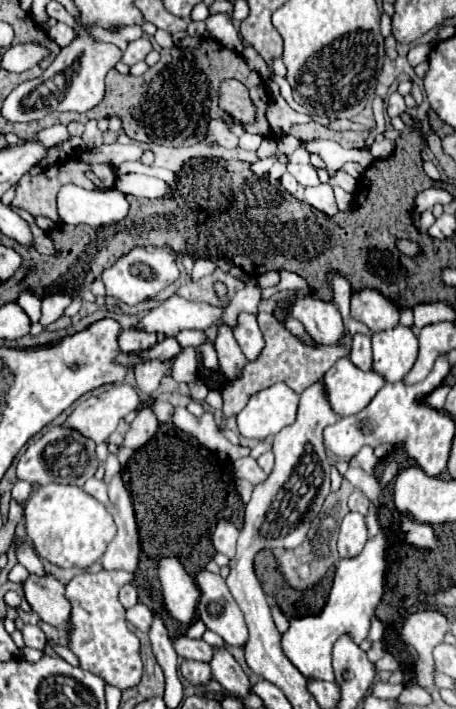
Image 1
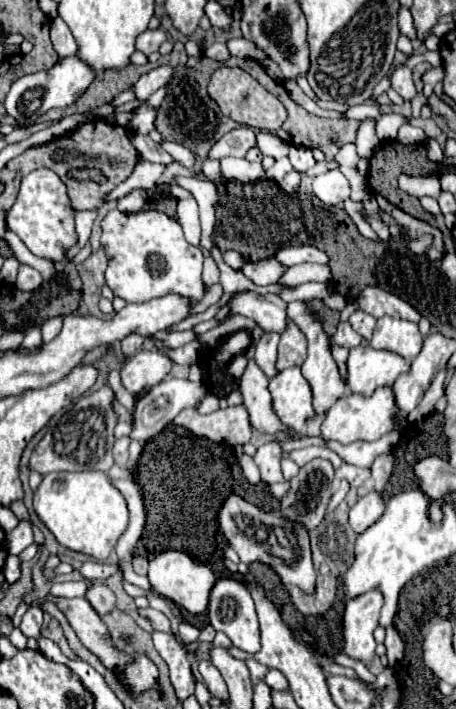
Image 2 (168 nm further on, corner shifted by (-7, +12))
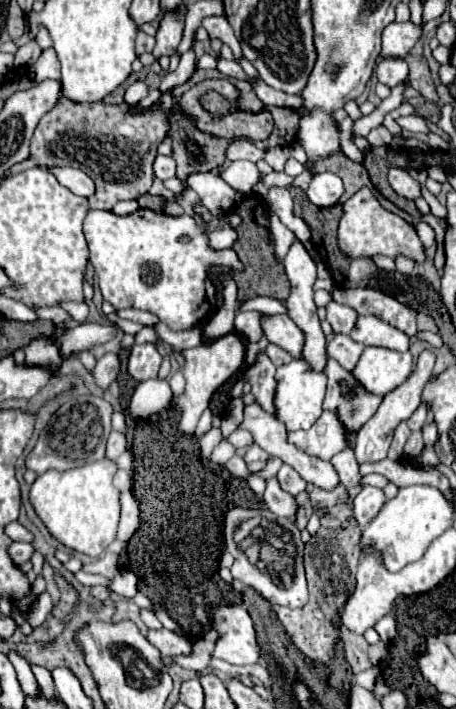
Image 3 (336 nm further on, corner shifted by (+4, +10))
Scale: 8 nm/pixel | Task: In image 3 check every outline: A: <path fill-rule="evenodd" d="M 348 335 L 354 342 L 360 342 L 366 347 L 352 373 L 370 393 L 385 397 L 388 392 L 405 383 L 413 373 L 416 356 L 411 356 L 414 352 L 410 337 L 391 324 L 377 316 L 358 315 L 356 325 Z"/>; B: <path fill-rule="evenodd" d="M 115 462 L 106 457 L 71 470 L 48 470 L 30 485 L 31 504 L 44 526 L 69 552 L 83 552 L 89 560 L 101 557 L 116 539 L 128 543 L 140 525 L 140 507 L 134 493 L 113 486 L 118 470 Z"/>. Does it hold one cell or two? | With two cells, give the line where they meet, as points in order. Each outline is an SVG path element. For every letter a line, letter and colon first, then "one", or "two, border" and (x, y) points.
A: two, border (366, 347), (374, 345), (388, 347), (396, 351), (411, 350)
B: two, border (121, 490), (119, 493), (119, 520), (116, 538)

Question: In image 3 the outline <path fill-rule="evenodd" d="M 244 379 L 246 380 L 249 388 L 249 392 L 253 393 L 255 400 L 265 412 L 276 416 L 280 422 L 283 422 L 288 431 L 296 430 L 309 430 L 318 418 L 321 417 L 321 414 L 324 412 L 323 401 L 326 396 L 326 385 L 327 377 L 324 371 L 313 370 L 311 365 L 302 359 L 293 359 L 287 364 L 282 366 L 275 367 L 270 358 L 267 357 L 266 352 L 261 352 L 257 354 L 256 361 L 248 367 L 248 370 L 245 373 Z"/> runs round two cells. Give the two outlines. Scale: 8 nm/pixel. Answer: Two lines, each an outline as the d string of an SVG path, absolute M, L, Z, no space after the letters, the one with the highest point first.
M266 352L257 354L256 361L248 367L244 379L246 380L249 392L253 393L255 400L265 412L276 416L274 406L274 395L277 391L277 382L275 379L276 367L267 357Z
M293 359L276 367L277 391L274 395L276 417L283 422L288 431L309 430L324 412L323 401L326 396L327 377L324 371L313 370L302 359Z

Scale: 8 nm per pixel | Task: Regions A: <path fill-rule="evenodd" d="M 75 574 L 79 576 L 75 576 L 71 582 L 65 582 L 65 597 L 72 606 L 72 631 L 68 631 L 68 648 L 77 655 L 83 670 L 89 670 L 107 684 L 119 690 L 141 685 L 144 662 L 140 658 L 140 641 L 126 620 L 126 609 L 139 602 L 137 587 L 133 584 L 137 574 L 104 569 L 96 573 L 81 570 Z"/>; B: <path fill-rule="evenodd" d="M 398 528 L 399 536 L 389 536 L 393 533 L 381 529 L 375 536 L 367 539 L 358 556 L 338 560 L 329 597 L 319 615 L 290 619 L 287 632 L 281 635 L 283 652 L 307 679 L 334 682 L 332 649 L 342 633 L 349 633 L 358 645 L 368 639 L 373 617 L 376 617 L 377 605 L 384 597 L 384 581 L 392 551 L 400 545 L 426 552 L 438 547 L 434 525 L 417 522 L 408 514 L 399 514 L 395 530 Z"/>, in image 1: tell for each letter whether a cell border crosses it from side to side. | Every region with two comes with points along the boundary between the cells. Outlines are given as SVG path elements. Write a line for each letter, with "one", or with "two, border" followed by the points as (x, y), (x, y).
A: two, border (132, 583), (127, 582), (118, 591), (117, 596), (125, 609)
B: one

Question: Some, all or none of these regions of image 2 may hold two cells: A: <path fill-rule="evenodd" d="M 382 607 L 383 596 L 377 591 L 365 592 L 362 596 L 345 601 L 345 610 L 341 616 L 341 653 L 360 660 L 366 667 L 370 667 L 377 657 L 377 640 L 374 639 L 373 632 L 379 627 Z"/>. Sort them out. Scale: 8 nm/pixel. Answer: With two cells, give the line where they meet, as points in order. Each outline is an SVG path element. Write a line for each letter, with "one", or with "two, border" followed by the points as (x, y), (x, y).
A: one

